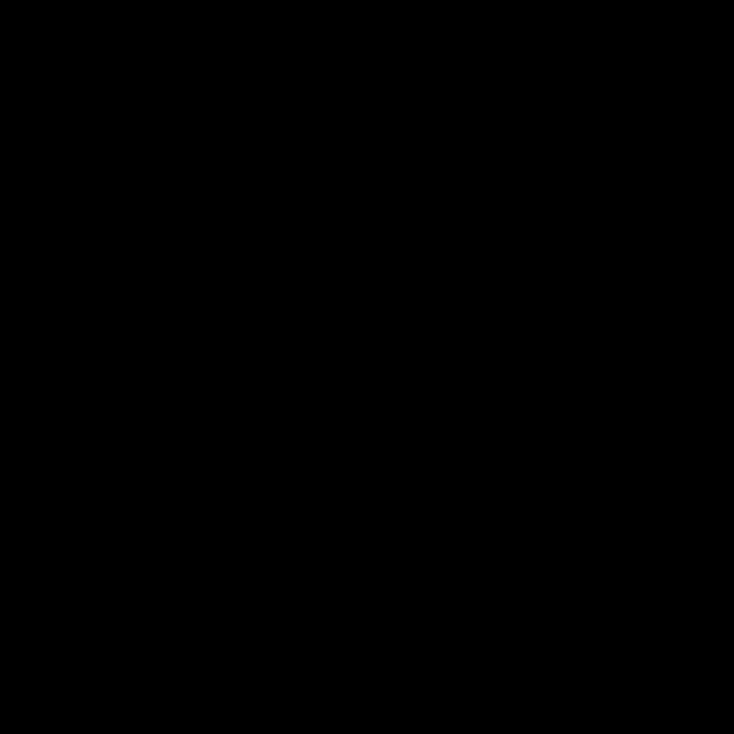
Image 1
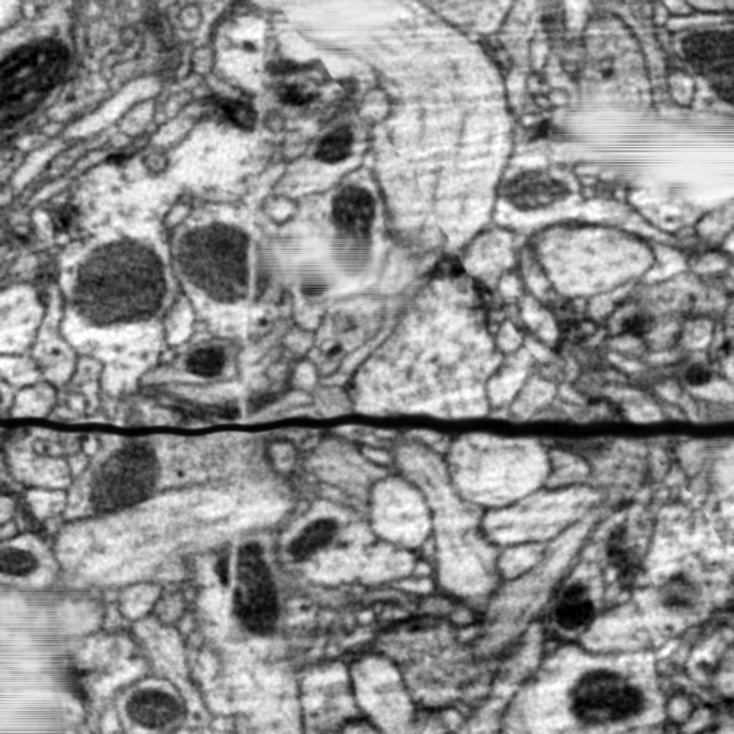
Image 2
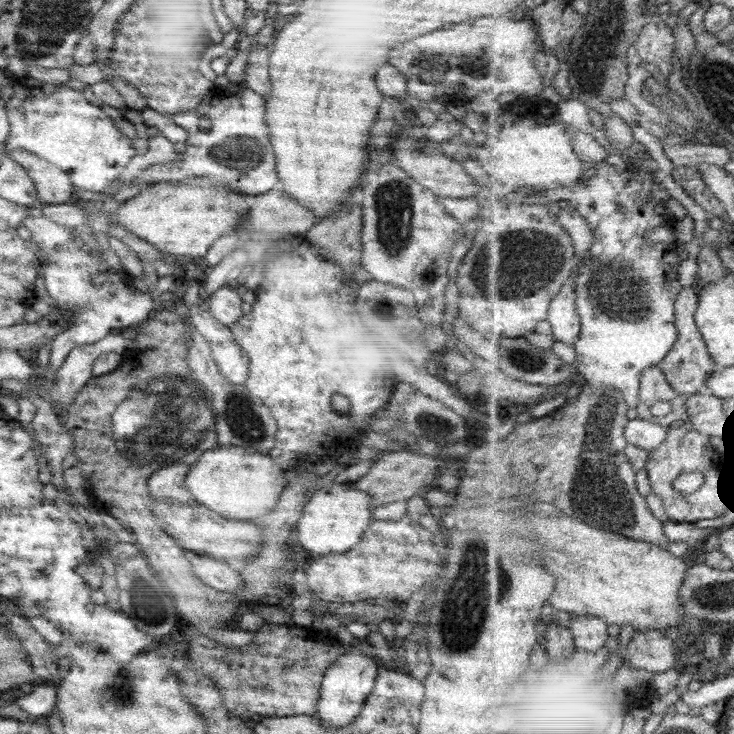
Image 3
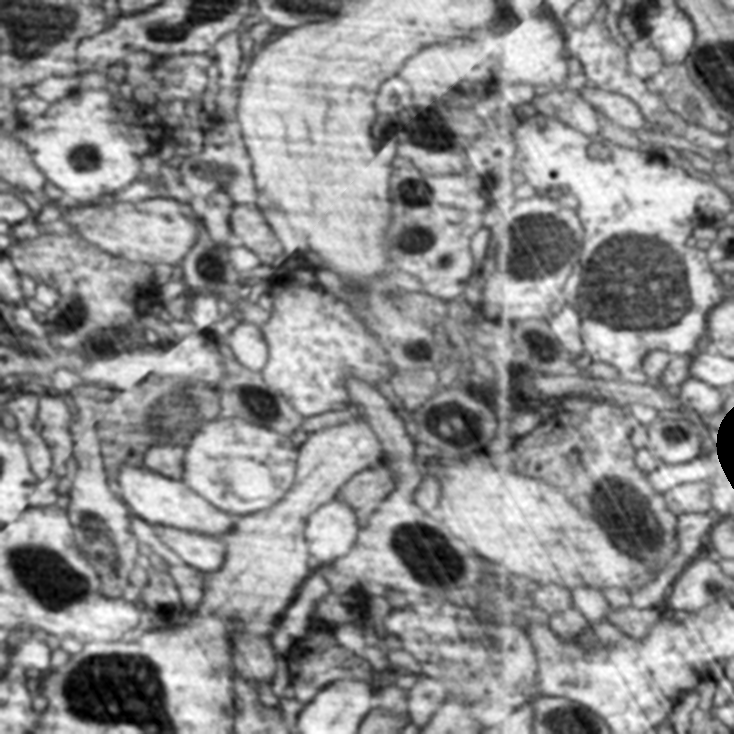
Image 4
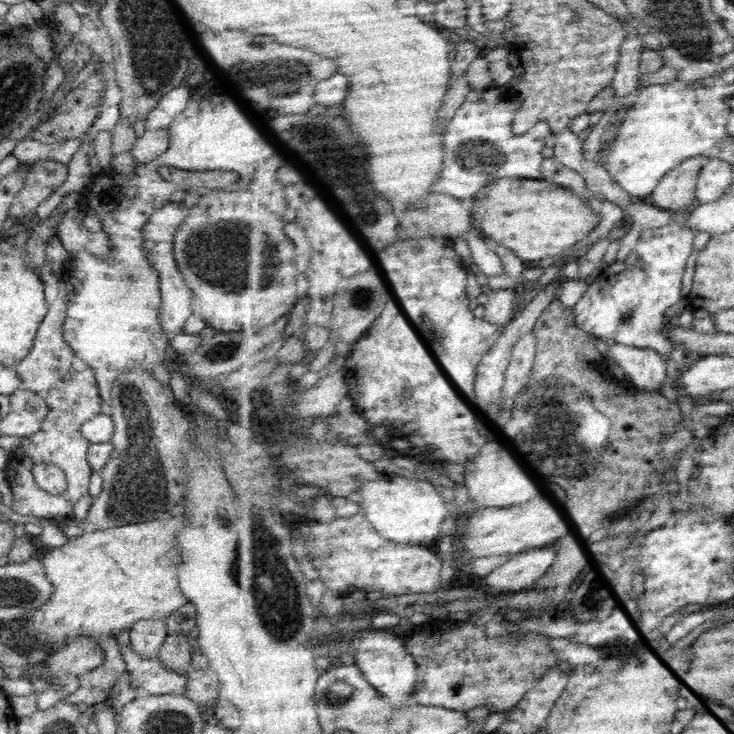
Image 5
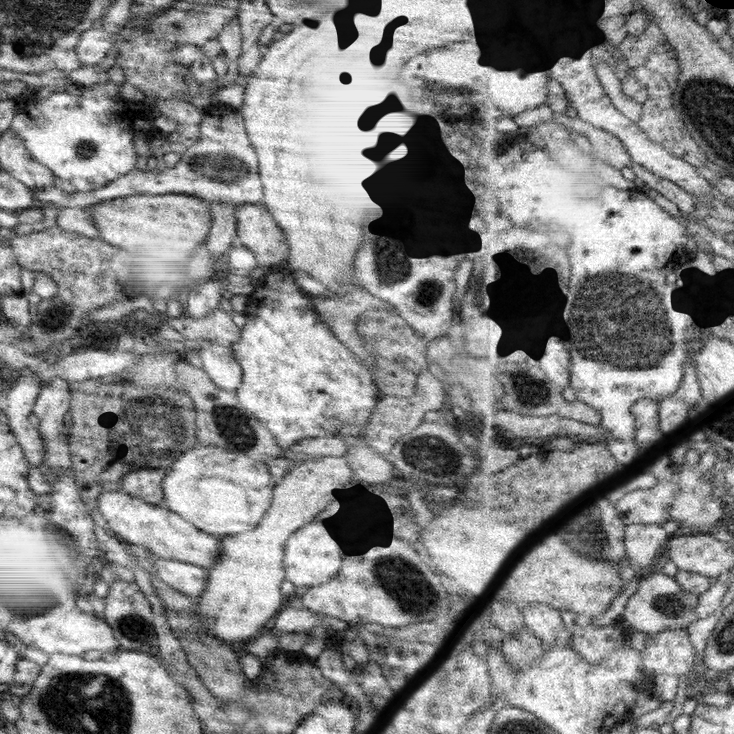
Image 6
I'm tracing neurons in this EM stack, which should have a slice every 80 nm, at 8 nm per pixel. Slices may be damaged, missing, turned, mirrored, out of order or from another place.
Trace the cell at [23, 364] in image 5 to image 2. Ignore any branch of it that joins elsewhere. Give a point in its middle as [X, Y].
[55, 359]

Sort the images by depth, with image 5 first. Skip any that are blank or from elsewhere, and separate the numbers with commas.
5, 3, 2, 6, 4

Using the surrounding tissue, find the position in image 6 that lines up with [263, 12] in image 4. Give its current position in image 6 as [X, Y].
[269, 10]

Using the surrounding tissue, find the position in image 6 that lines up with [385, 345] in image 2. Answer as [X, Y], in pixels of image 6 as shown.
[346, 348]

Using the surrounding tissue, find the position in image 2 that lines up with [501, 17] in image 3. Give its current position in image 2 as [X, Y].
[257, 11]

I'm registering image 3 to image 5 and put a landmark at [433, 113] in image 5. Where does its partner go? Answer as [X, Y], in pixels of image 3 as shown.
[288, 104]

